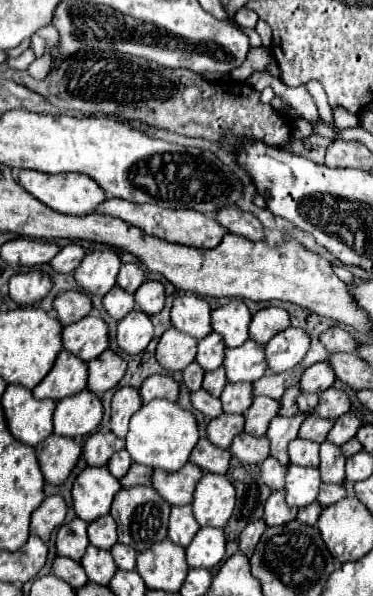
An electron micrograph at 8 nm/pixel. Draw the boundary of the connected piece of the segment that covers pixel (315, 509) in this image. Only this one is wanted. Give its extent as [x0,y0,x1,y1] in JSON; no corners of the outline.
[297,503,323,525]

